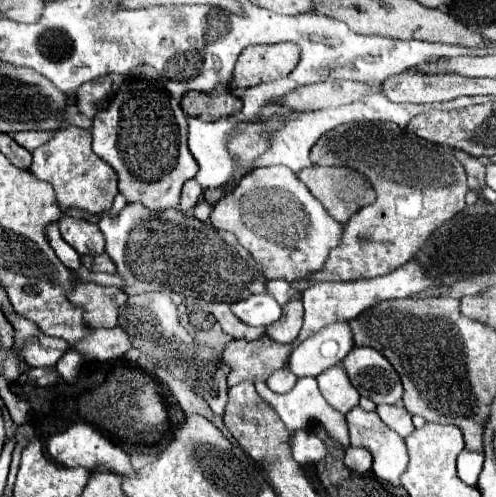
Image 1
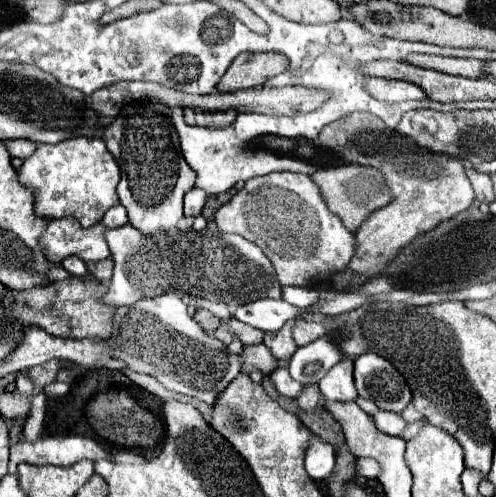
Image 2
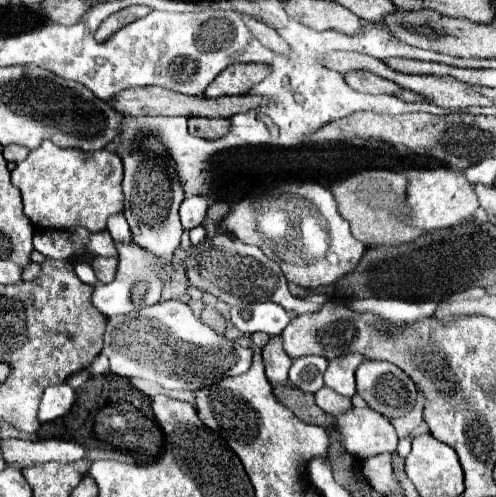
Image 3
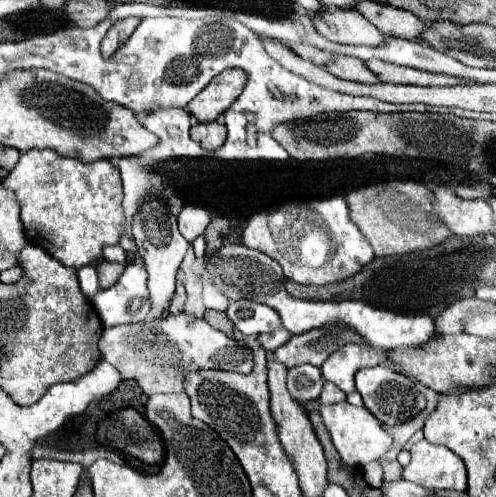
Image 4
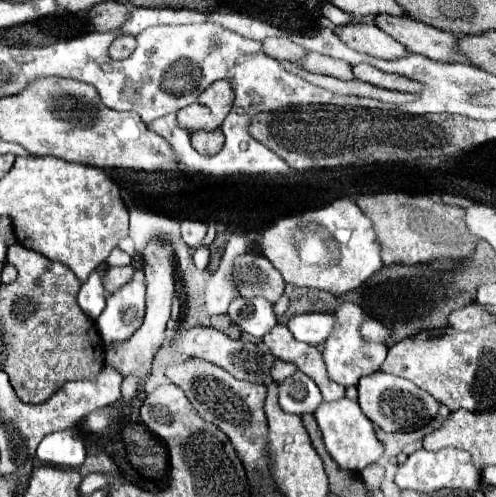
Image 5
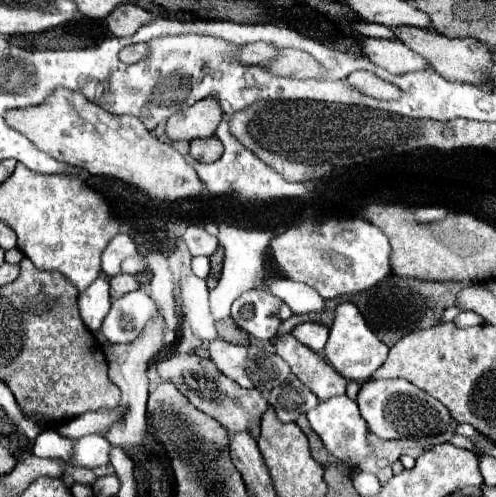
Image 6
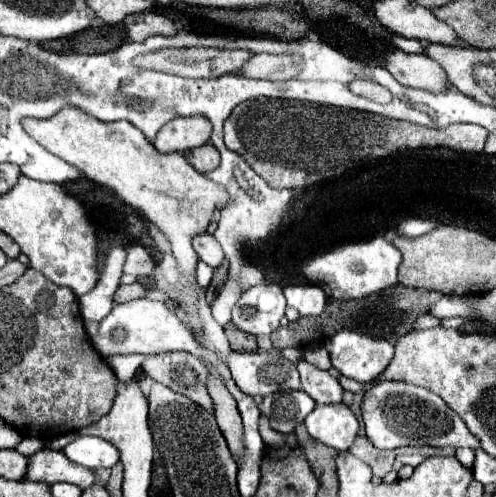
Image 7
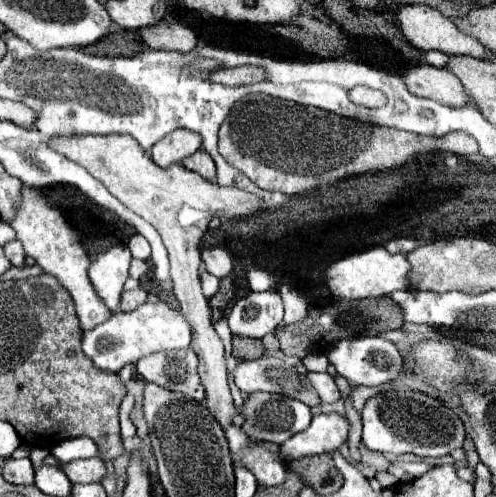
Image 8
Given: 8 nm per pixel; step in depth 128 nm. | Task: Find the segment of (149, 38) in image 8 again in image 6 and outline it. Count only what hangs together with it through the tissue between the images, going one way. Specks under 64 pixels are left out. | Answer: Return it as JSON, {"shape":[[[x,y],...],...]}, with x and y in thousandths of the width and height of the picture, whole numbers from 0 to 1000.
{"shape":[[[242,8],[226,32],[210,36],[210,48],[230,72],[266,72],[286,48],[302,44],[302,36],[306,32],[274,8]]]}

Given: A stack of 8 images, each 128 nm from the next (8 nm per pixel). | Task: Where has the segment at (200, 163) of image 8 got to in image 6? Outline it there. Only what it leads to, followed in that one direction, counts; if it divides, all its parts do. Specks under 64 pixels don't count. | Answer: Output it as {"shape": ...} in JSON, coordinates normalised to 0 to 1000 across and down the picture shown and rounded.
{"shape":[[[435,274],[395,278],[383,286],[383,314],[403,326],[435,326],[448,314],[448,286]]]}

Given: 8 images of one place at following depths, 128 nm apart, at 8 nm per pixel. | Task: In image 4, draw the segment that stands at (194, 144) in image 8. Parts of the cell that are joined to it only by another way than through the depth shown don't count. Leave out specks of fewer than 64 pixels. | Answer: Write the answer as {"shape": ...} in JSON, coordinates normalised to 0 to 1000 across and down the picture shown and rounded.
{"shape":[[[464,137],[444,153],[431,153],[423,169],[379,209],[379,225],[399,245],[440,241],[440,233],[452,229],[484,193],[496,165],[500,153],[496,145],[484,145],[484,137]]]}

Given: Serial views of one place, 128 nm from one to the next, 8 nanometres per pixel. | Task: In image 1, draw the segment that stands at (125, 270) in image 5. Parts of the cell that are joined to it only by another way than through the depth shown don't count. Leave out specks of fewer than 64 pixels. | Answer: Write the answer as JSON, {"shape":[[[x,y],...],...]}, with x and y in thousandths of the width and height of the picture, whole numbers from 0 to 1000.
{"shape":[[[206,507],[202,515],[169,515],[165,531],[181,547],[222,547],[222,551],[234,547],[234,535],[226,531],[226,523],[214,507]]]}

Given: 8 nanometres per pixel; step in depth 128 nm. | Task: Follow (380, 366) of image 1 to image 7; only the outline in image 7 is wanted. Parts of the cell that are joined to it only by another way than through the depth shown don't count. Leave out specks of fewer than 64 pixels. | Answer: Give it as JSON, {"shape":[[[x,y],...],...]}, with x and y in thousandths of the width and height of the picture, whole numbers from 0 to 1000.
{"shape":[[[762,769],[754,781],[746,781],[730,805],[730,845],[742,885],[770,905],[806,897],[968,901],[968,885],[952,877],[935,845],[911,829],[887,797],[823,769]]]}

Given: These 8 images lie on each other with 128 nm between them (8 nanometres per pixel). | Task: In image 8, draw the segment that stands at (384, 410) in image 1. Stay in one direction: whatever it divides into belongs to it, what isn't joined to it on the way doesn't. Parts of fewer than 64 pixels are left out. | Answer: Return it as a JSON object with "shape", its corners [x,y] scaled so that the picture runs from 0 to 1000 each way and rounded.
{"shape":[[[637,833],[613,869],[601,869],[569,893],[565,913],[577,930],[589,930],[613,918],[673,909],[702,885],[702,869],[706,849],[698,837]]]}

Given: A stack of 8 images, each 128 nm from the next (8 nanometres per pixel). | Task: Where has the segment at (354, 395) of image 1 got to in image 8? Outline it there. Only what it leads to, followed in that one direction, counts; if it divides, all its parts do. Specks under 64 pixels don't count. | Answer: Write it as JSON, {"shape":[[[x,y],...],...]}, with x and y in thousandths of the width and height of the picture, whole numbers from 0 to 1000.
{"shape":[[[720,676],[710,684],[681,684],[669,692],[669,700],[657,708],[665,732],[677,740],[685,757],[694,757],[710,777],[766,777],[774,769],[786,769],[802,761],[810,748],[819,748],[823,732],[815,728],[815,716],[806,704],[774,680],[762,676]]]}

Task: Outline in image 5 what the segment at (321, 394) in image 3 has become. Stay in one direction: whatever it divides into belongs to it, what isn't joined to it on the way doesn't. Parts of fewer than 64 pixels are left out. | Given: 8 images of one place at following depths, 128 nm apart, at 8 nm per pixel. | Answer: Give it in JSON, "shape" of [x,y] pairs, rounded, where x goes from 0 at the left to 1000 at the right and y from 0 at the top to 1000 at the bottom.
{"shape":[[[556,652],[548,660],[548,668],[540,668],[528,680],[528,688],[536,688],[540,704],[556,720],[577,724],[577,728],[593,728],[601,736],[601,744],[609,744],[613,753],[633,761],[633,769],[649,785],[649,797],[657,809],[694,801],[694,777],[677,773],[661,761],[649,712],[637,700],[629,700],[613,688],[601,688],[573,652]]]}

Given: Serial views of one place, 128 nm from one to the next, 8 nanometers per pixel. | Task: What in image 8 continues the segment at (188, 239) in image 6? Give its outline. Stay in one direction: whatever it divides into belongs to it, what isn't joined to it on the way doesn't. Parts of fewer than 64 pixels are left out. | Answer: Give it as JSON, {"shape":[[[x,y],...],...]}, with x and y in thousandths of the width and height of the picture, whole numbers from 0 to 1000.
{"shape":[[[407,499],[407,527],[415,543],[440,559],[452,559],[468,547],[468,523],[448,499]]]}

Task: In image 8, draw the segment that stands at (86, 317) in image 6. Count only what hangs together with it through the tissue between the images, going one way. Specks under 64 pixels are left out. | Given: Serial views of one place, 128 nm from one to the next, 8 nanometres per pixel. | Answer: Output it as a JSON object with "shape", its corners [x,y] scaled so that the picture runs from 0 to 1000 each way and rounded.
{"shape":[[[226,495],[218,507],[202,511],[194,523],[185,523],[181,535],[181,567],[202,596],[202,604],[222,620],[222,628],[238,628],[246,575],[258,559],[258,535],[262,535],[266,511],[258,495]]]}

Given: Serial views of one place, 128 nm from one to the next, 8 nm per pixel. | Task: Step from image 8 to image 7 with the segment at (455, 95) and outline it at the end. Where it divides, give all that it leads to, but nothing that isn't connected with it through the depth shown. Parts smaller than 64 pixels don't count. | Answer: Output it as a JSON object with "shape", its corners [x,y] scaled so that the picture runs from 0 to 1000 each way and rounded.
{"shape":[[[786,101],[774,113],[774,137],[815,173],[851,177],[867,185],[895,185],[907,177],[895,141],[871,117],[855,109],[819,109],[810,101]]]}

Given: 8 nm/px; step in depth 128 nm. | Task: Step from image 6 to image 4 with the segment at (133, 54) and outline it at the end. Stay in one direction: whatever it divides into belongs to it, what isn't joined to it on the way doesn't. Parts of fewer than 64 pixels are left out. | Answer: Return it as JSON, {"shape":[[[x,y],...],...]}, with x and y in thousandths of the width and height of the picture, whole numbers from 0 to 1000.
{"shape":[[[250,36],[230,44],[206,80],[206,113],[222,117],[258,80],[258,72],[270,64],[278,44],[282,36]]]}

